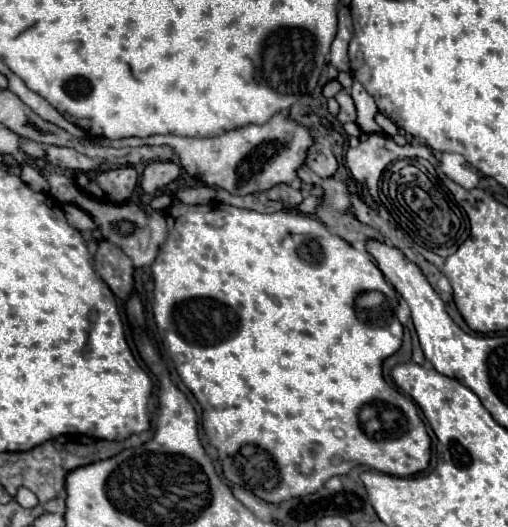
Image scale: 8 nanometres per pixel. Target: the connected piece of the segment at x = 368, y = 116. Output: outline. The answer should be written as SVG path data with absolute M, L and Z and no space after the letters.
M354 80L352 84L352 98L354 98L354 104L356 104L356 110L358 110L358 120L356 124L362 128L364 134L378 134L382 132L382 128L376 124L376 102L374 98L362 88L362 84L358 80Z

